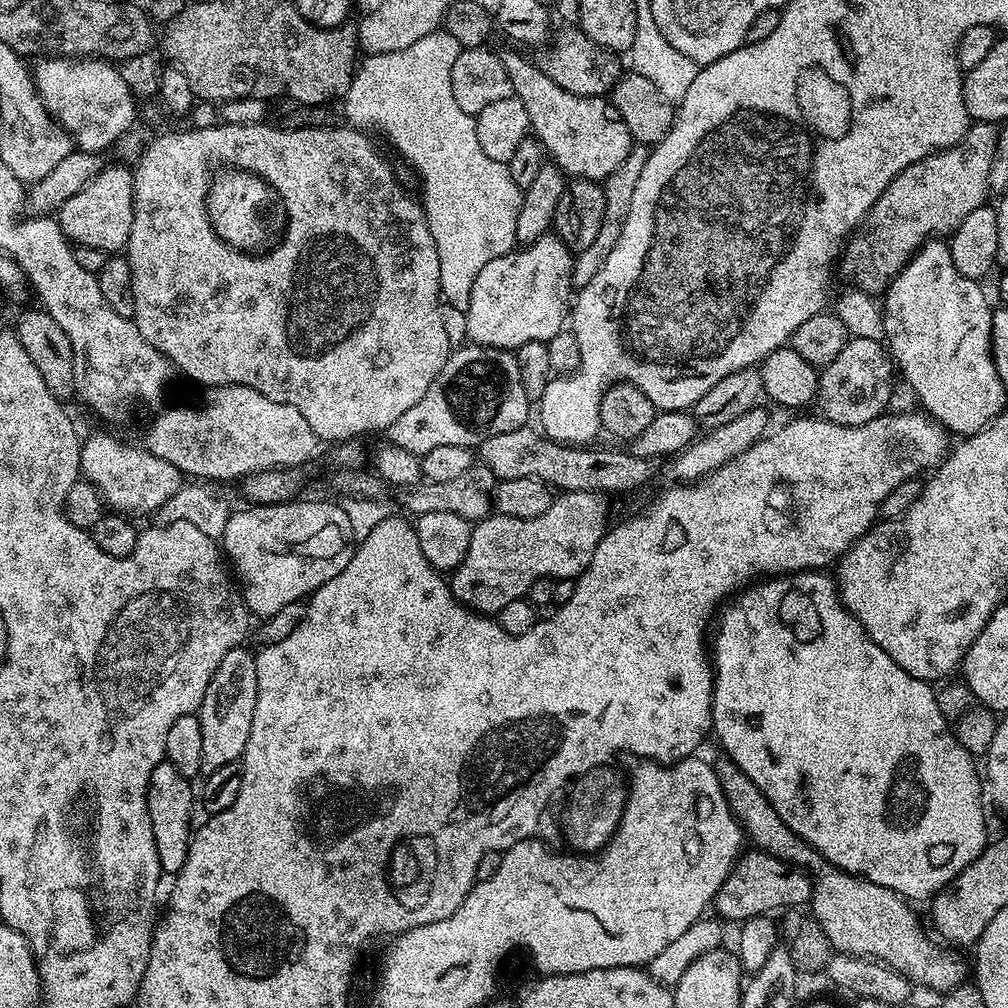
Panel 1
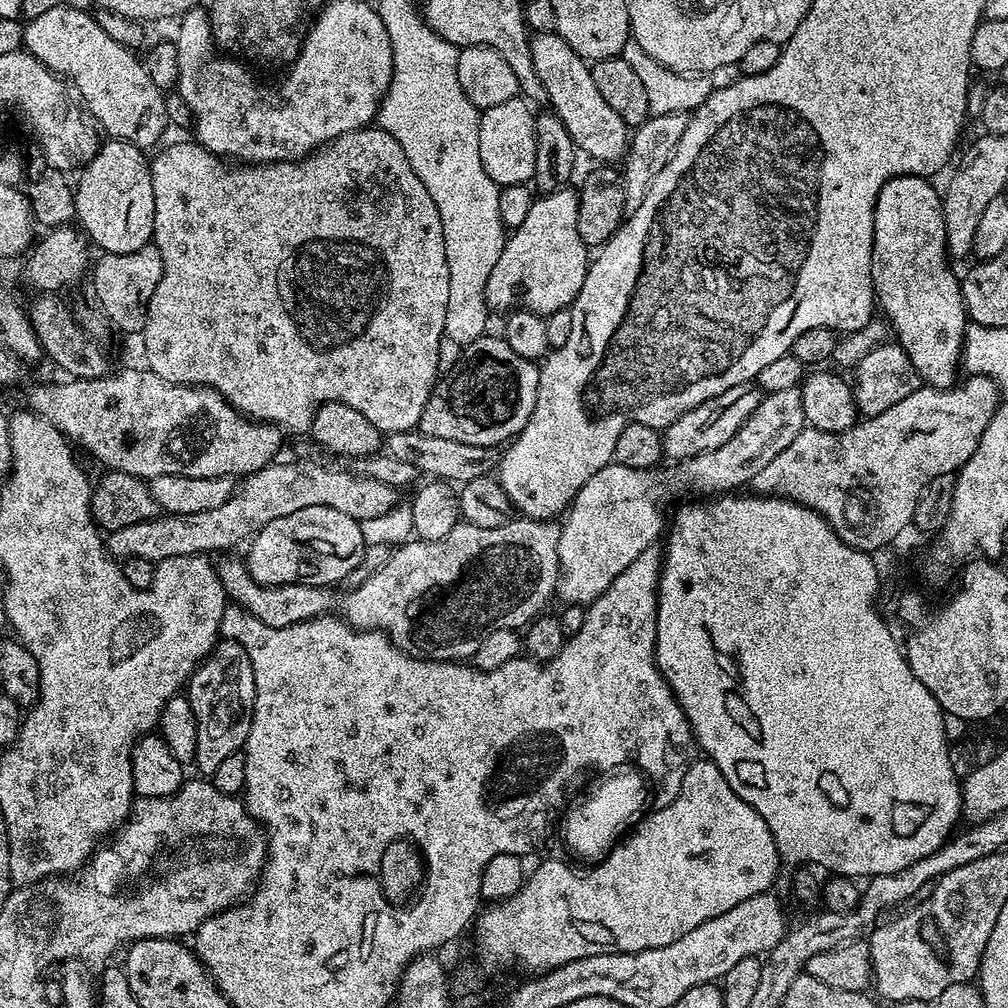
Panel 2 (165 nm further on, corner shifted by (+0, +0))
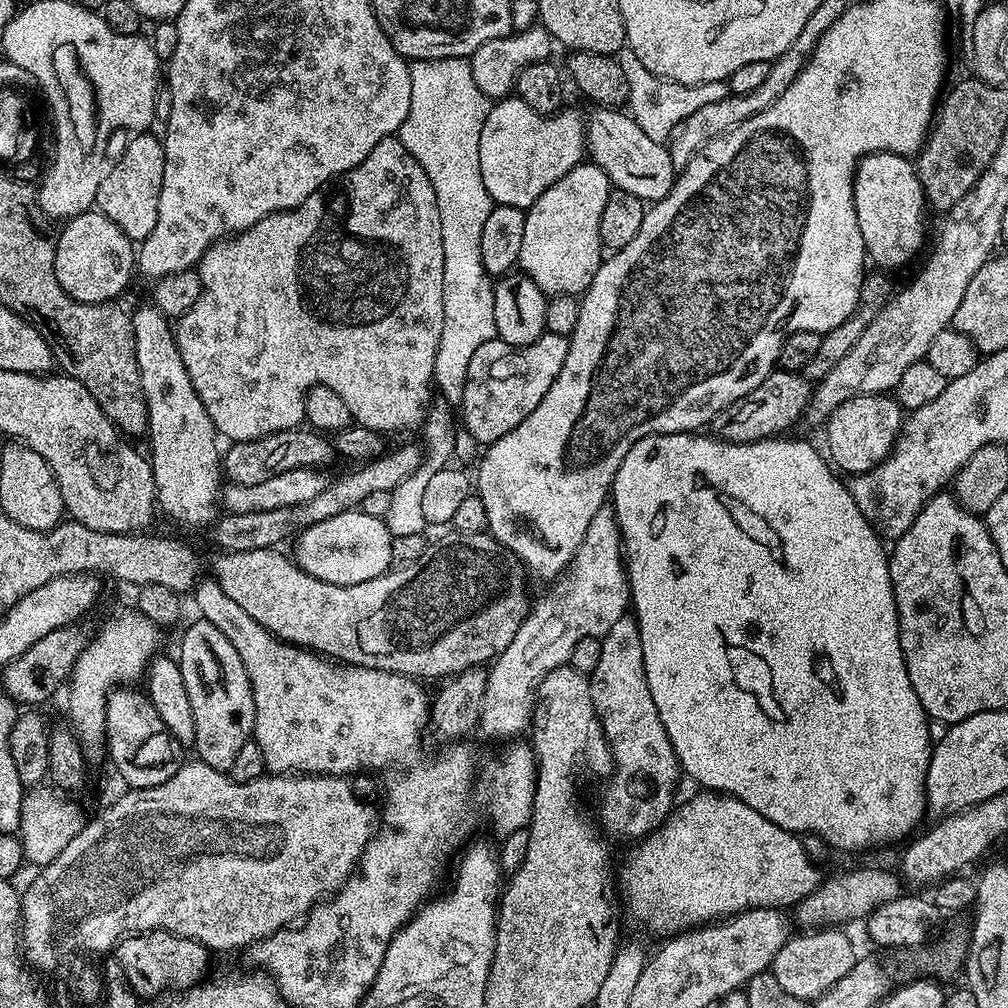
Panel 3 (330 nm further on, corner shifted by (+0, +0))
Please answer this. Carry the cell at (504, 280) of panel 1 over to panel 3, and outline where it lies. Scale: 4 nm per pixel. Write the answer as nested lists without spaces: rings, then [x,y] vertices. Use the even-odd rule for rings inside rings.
[[[596,163],[574,166],[550,190],[543,192],[524,213],[526,235],[522,237],[519,271],[533,280],[549,297],[579,297],[588,291],[602,259],[600,223],[610,191],[608,176]]]

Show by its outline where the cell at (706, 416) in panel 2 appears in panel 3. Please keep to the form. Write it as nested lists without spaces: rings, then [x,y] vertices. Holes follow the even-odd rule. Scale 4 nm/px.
[[[773,370],[750,389],[745,396],[733,399],[730,406],[710,421],[711,435],[728,440],[732,444],[745,444],[755,440],[767,440],[784,434],[788,427],[803,417],[812,397],[813,385],[798,372]]]

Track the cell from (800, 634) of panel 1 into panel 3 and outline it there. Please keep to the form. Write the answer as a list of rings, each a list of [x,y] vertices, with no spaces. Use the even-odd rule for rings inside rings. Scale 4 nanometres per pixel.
[[[661,430],[657,436],[641,436],[633,439],[628,445],[628,452],[620,459],[620,465],[616,468],[616,477],[610,493],[610,507],[616,513],[624,562],[628,569],[630,608],[642,638],[646,686],[650,686],[650,698],[654,698],[654,706],[658,706],[658,716],[662,718],[662,726],[666,726],[666,734],[670,738],[670,746],[674,746],[674,754],[680,763],[681,773],[687,779],[689,776],[690,779],[697,780],[701,789],[724,792],[728,796],[746,802],[750,810],[758,810],[762,818],[770,818],[770,822],[774,822],[774,826],[782,826],[782,830],[797,834],[820,835],[836,850],[841,848],[844,852],[860,852],[863,848],[876,848],[879,844],[888,844],[891,840],[902,839],[903,836],[911,837],[921,827],[920,819],[925,819],[926,816],[924,783],[934,743],[928,733],[930,718],[925,714],[922,702],[918,702],[918,694],[914,694],[914,686],[910,686],[910,674],[906,670],[906,662],[902,654],[896,599],[890,582],[889,553],[886,551],[885,541],[879,532],[872,529],[870,522],[866,522],[866,518],[858,510],[858,502],[854,502],[850,494],[847,483],[843,479],[839,480],[841,477],[834,471],[833,465],[823,455],[820,457],[816,453],[814,445],[807,444],[804,440],[784,440],[788,438],[769,438],[745,444],[732,444],[728,440],[721,440],[718,436],[711,434],[699,436],[700,434],[696,430]]]

